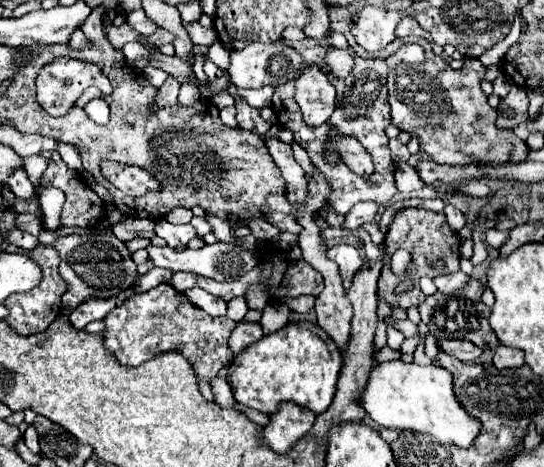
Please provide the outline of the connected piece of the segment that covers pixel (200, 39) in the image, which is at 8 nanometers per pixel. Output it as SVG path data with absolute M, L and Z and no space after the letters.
M199 22L185 24L185 30L189 32L189 36L191 36L193 44L197 44L197 46L211 46L211 44L215 42L213 32L211 32L211 30L207 30L207 28L201 28L201 26L199 26Z

